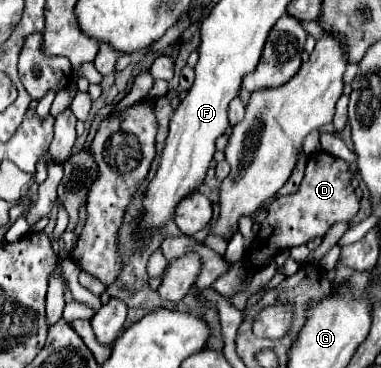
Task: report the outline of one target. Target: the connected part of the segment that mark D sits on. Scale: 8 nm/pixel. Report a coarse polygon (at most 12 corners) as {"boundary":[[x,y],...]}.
{"boundary":[[343,159],[307,161],[299,191],[267,205],[247,249],[259,271],[359,211]]}

